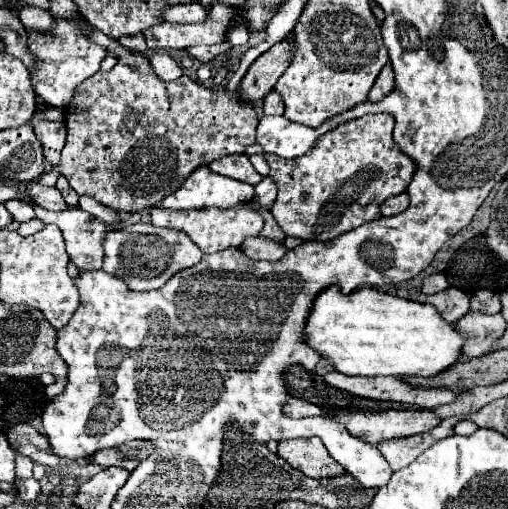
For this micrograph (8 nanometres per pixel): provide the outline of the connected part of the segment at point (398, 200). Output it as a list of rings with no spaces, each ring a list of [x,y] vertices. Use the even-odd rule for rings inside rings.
[[[403,192],[403,194],[397,194],[389,200],[385,200],[381,206],[381,212],[383,212],[383,216],[395,216],[395,214],[403,212],[407,206],[409,206],[409,196],[407,196],[407,192]]]

